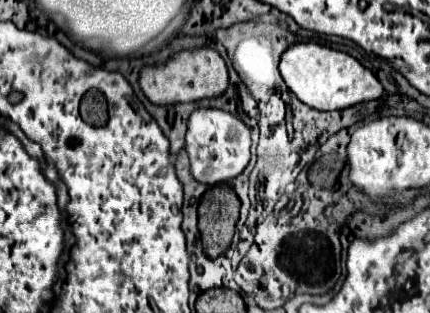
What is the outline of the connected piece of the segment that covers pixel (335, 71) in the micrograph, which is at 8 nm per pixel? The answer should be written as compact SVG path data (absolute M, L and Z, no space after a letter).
M297 43L285 51L281 57L281 77L287 87L309 107L317 111L337 111L347 109L365 101L373 101L385 95L379 79L365 69L355 57L317 45L317 43Z

